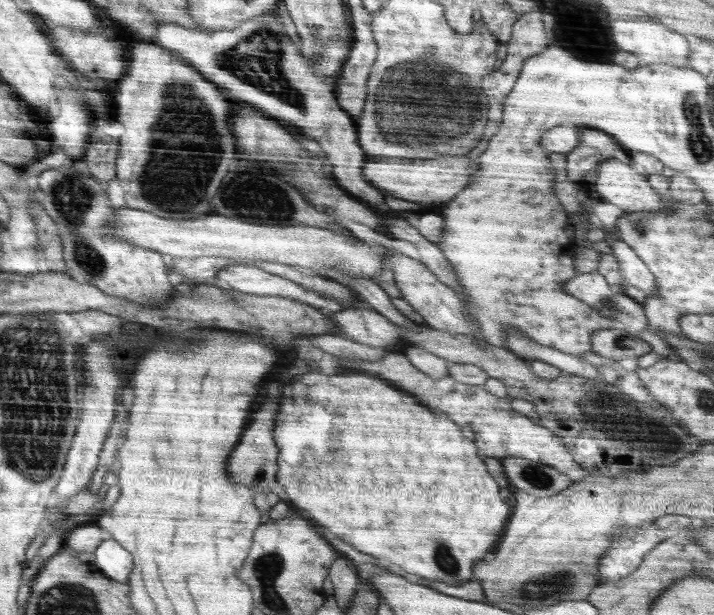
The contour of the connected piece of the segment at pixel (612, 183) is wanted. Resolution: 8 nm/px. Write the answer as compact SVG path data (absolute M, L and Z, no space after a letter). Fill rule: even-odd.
M610 160L598 168L598 181L593 194L624 212L666 212L663 196L650 188L646 176L636 174L630 164Z

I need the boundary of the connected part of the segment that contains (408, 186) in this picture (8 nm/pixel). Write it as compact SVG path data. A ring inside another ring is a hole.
M364 158L362 177L384 196L418 202L425 207L446 204L456 198L466 186L474 172L479 170L477 160L468 158L436 158L430 161L392 160L392 158Z

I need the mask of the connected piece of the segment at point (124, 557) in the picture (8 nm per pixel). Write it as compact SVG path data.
M110 538L100 542L94 551L95 560L92 564L102 570L108 578L114 578L116 582L127 583L130 574L134 570L134 561L130 551L121 543Z

